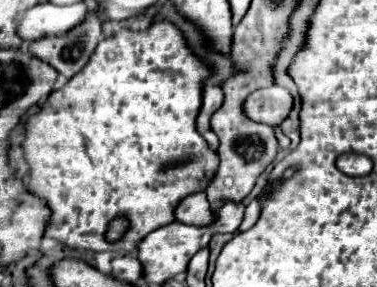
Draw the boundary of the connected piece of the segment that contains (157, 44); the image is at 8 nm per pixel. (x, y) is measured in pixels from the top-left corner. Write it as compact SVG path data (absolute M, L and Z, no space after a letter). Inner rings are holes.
M168 21L152 23L148 31L120 29L112 37L100 41L96 51L90 57L90 63L78 75L74 75L64 87L52 91L50 97L40 105L40 111L30 115L26 125L24 125L22 149L24 149L24 159L28 163L28 177L30 177L30 183L26 187L28 187L28 191L32 191L32 195L36 195L38 199L44 199L44 203L50 207L50 217L48 217L48 225L46 225L44 235L52 237L52 239L58 239L60 243L64 243L72 249L112 251L112 253L126 251L128 253L152 229L158 229L162 225L172 223L176 205L186 195L196 193L196 191L204 191L208 181L214 177L216 167L218 167L218 155L212 149L208 149L208 143L196 131L196 115L198 115L198 109L200 109L200 103L202 103L202 81L206 81L208 75L210 75L210 69L198 57L192 55L192 51L188 49L182 33ZM116 217L126 217L130 227L126 229L126 233L116 243L108 243L106 241L106 229Z

